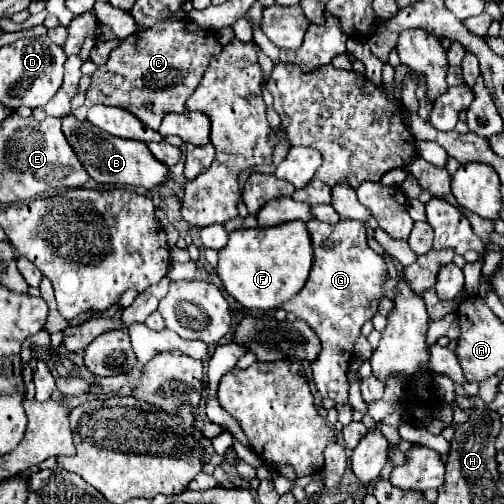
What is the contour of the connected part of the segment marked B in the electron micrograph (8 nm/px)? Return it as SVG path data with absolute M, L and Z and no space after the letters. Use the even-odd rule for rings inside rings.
M73 114L63 116L63 134L71 148L75 150L77 158L81 160L83 168L89 176L99 184L123 184L123 186L143 186L143 188L157 188L169 180L169 168L159 164L147 150L145 142L139 140L123 140L117 136L107 136L107 132L91 126L89 120L77 120Z

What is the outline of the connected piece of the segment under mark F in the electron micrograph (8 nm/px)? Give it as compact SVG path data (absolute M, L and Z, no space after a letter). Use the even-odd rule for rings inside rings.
M285 222L271 228L251 228L251 230L235 230L229 234L229 244L219 250L217 276L221 278L225 290L245 308L253 310L271 310L279 308L291 296L295 296L307 282L309 270L313 264L313 246L307 232L305 222Z

